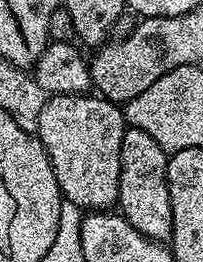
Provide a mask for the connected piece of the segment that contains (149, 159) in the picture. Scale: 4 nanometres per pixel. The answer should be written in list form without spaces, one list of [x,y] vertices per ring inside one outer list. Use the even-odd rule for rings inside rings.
[[[125,129],[120,153],[120,179],[118,180],[118,210],[142,236],[155,242],[171,243],[172,209],[168,187],[169,153],[150,136],[149,132]]]

